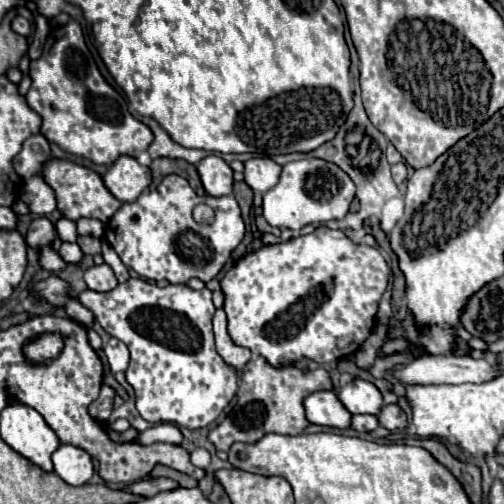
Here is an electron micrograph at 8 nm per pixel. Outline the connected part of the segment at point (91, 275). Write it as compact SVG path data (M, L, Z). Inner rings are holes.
M100 264L100 266L92 266L84 272L84 282L90 290L96 290L96 292L108 292L112 288L116 288L116 276L112 272L112 268L108 264Z

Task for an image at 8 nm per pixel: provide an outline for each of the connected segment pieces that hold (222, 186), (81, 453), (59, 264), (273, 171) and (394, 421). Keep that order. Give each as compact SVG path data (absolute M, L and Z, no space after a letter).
M216 154L206 156L200 164L198 164L198 174L202 178L202 184L206 188L206 192L210 196L226 196L232 194L232 168Z
M60 444L52 454L54 472L72 486L82 486L92 478L92 458L84 448L72 444Z
M50 246L48 248L42 248L40 250L40 264L44 270L50 270L50 272L60 272L66 268L66 262L60 258L58 252L54 252Z
M254 156L246 162L244 180L254 192L266 192L280 180L282 166L268 156Z
M398 404L384 406L378 414L378 420L380 420L380 426L388 430L404 430L408 426L408 416Z

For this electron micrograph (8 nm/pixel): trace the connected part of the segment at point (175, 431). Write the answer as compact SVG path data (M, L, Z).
M162 422L156 426L150 426L146 432L142 432L136 442L140 444L150 444L150 442L182 442L182 432L176 424Z

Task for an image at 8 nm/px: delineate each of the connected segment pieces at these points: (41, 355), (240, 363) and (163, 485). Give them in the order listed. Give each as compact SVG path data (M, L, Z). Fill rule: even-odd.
M40 334L38 338L34 338L26 348L24 348L24 356L32 362L40 362L46 358L54 358L60 354L64 342L58 334Z
M218 308L216 314L214 314L214 336L216 336L216 350L224 358L224 362L228 362L230 366L242 370L248 364L252 352L248 348L242 348L242 346L238 346L238 344L234 344L230 340L228 330L226 330L224 308Z
M170 478L138 480L136 484L130 484L130 486L126 486L126 490L128 490L128 492L140 494L140 496L156 496L156 494L160 494L160 492L174 490L174 488L178 488L178 482L176 482L176 480L170 480Z

